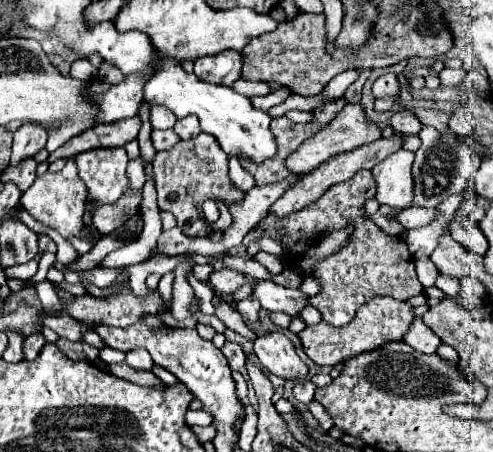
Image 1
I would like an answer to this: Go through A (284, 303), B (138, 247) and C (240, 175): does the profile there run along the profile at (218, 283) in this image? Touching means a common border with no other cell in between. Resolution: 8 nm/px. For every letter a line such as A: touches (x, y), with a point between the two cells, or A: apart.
A: touches (252, 287)
B: apart
C: apart

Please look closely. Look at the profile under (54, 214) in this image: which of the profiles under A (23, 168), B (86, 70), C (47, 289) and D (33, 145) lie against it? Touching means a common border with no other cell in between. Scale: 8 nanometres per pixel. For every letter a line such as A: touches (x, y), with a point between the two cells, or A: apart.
A: touches (30, 185)
B: apart
C: apart
D: apart

